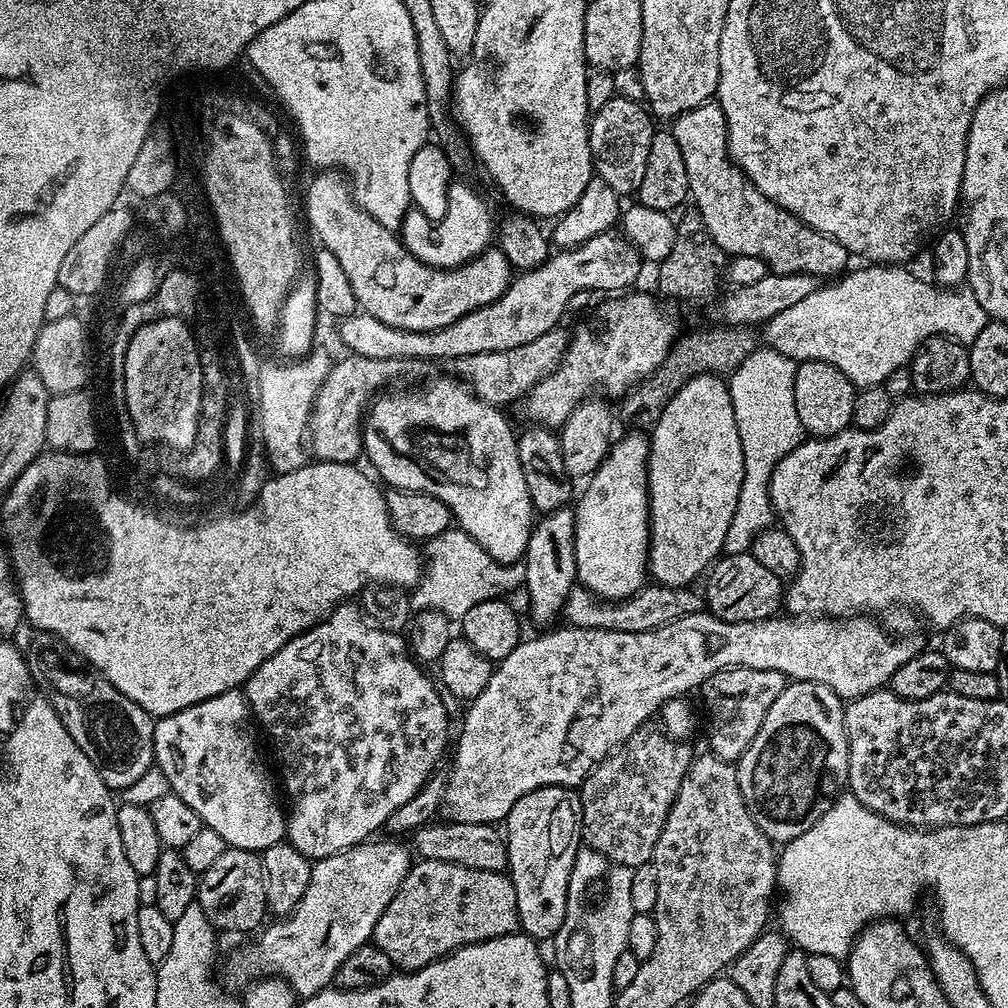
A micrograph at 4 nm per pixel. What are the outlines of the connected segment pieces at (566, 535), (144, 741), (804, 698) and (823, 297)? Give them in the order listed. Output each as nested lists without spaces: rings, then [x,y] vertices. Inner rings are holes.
[[[571,507],[567,508],[559,508],[557,512],[551,514],[544,514],[539,517],[535,521],[532,533],[530,534],[530,542],[526,546],[526,550],[524,551],[524,559],[523,563],[525,564],[525,580],[523,584],[523,591],[528,591],[528,612],[532,615],[532,620],[536,624],[548,624],[544,626],[552,626],[557,623],[558,617],[564,611],[564,603],[568,600],[568,595],[571,594],[572,589],[577,587],[578,581],[576,578],[576,555],[574,554],[574,522],[576,521],[576,513],[573,511]]]
[[[36,634],[32,645],[26,648],[26,659],[33,684],[47,696],[50,706],[54,706],[54,714],[58,714],[62,726],[66,726],[70,738],[78,742],[78,750],[82,750],[82,754],[86,754],[86,758],[94,762],[94,770],[102,774],[102,782],[106,782],[106,786],[113,790],[128,788],[131,784],[138,783],[147,774],[148,767],[151,769],[154,764],[156,725],[153,716],[142,710],[142,706],[130,702],[130,698],[126,698],[118,690],[114,690],[114,686],[106,682],[102,673],[89,668],[77,652],[66,647],[51,634]]]
[[[792,680],[785,683],[782,694],[770,706],[766,713],[766,722],[762,730],[750,742],[748,749],[736,764],[738,786],[750,818],[766,834],[768,839],[783,846],[788,841],[806,834],[830,810],[830,806],[845,791],[848,782],[848,735],[844,729],[845,701],[830,690],[830,686],[810,682],[809,680]]]
[[[868,264],[864,267],[849,271],[837,282],[829,283],[832,284],[830,286],[817,287],[814,294],[804,301],[799,301],[797,305],[782,310],[768,320],[762,328],[763,343],[797,362],[825,361],[842,370],[848,380],[861,389],[883,385],[890,374],[911,361],[922,341],[941,335],[971,346],[990,323],[986,310],[967,286],[941,288],[930,280],[928,282],[914,276],[904,266]]]

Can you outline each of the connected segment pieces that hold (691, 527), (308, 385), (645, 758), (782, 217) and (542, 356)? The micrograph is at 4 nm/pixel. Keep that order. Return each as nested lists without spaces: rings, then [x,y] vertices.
[[[707,372],[706,374],[698,374],[694,378],[690,378],[690,382],[686,382],[686,386],[682,386],[682,390],[678,390],[678,394],[674,394],[674,398],[670,398],[670,402],[666,406],[666,410],[662,410],[662,414],[658,418],[658,422],[650,432],[651,452],[648,458],[648,527],[650,529],[650,539],[648,542],[648,571],[651,579],[657,585],[665,588],[686,588],[695,585],[695,580],[699,581],[711,569],[714,561],[724,552],[724,543],[726,542],[727,530],[730,527],[730,520],[734,517],[734,508],[738,501],[738,492],[742,487],[742,474],[744,473],[744,455],[742,454],[742,438],[738,438],[738,422],[734,422],[734,402],[730,398],[730,390],[726,383],[725,377],[720,374]]]
[[[313,350],[304,359],[290,362],[284,369],[274,373],[261,371],[258,381],[260,436],[264,439],[264,448],[268,451],[268,460],[272,463],[273,473],[293,472],[306,463],[308,419],[312,417],[316,396],[320,392],[320,387],[326,382],[333,363],[333,357],[330,358],[319,350]]]
[[[643,731],[635,732],[625,744],[615,748],[578,788],[583,843],[614,863],[631,869],[651,861],[658,834],[662,834],[662,826],[666,826],[666,818],[674,806],[678,786],[682,786],[682,778],[688,773],[694,759],[694,752],[687,748],[687,743],[669,739],[664,734],[644,735]]]
[[[711,99],[694,110],[686,110],[686,114],[671,121],[670,131],[678,142],[678,150],[682,150],[682,162],[686,162],[691,203],[696,203],[693,205],[695,211],[702,214],[704,228],[712,235],[716,245],[729,257],[762,258],[768,269],[778,274],[805,272],[817,278],[839,277],[849,267],[847,264],[848,260],[850,261],[850,253],[834,237],[822,235],[794,214],[787,212],[785,208],[779,208],[770,198],[766,198],[766,194],[762,194],[762,190],[753,186],[744,171],[732,161],[732,155],[728,152],[728,127],[719,102]]]
[[[559,327],[552,328],[542,334],[542,338],[534,338],[534,342],[526,342],[526,346],[514,346],[510,350],[459,356],[454,361],[454,368],[460,375],[457,377],[471,388],[479,400],[484,400],[487,404],[505,406],[504,404],[511,400],[519,401],[542,378],[550,375],[563,360],[566,336],[560,331]]]

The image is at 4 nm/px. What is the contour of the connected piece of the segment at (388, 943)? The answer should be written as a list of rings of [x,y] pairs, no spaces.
[[[417,859],[402,886],[398,886],[390,906],[382,910],[382,918],[378,918],[372,940],[397,969],[415,970],[450,956],[467,944],[481,944],[483,940],[493,940],[496,936],[511,936],[517,931],[519,923],[514,886],[504,872],[467,868],[445,860]]]

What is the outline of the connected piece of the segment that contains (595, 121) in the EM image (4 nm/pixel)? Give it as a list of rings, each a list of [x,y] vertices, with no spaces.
[[[615,95],[602,110],[591,113],[588,126],[590,150],[595,175],[621,198],[639,193],[646,174],[646,158],[650,155],[650,142],[654,131],[653,117],[639,100],[627,100]]]

